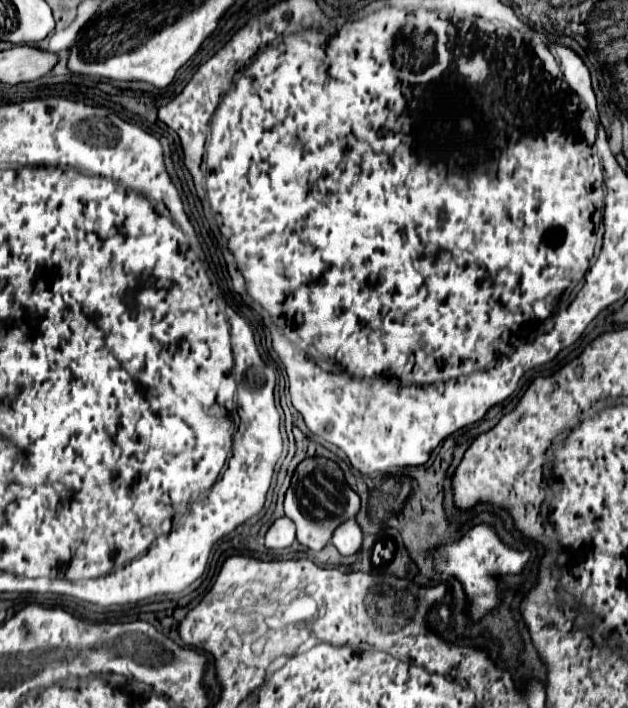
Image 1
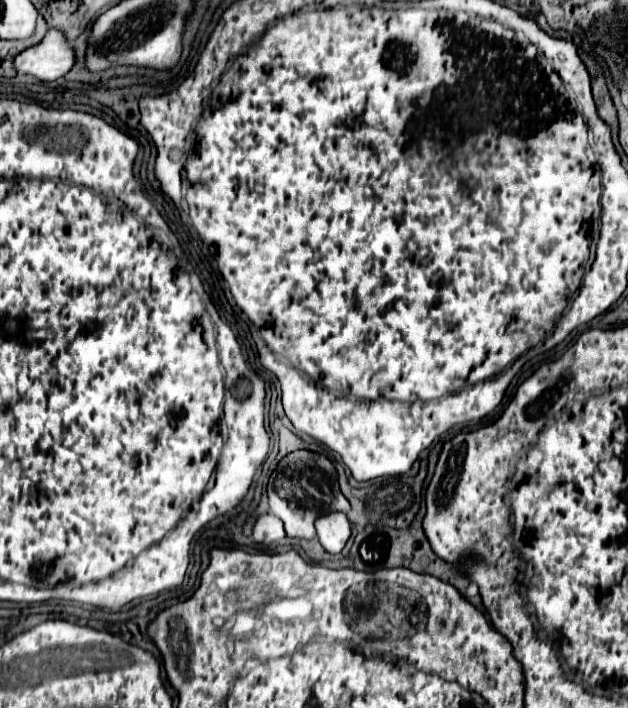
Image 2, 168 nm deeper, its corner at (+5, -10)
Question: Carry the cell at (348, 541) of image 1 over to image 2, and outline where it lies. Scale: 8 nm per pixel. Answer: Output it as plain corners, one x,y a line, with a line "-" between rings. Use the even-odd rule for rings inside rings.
325,514
317,518
317,540
329,554
339,554
351,534
351,524
345,514

